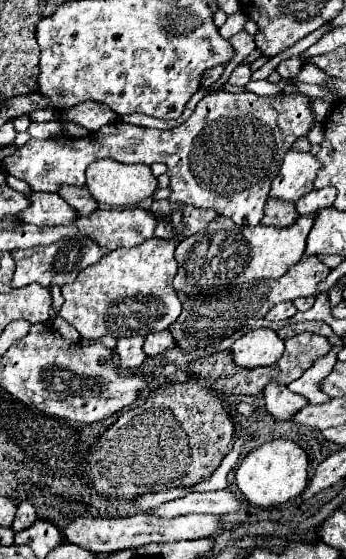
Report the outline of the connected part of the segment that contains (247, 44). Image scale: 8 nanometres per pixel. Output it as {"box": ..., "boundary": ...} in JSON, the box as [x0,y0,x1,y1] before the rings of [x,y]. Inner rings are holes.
{"box":[211,31,255,91],"boundary":[[[239,31],[237,35],[233,35],[233,37],[229,39],[229,43],[233,45],[235,55],[233,55],[233,59],[229,61],[229,65],[225,67],[225,71],[219,81],[217,81],[215,85],[212,85],[211,89],[213,89],[213,91],[218,90],[219,87],[227,83],[233,69],[235,69],[237,65],[241,65],[243,59],[245,59],[253,49],[255,49],[255,39],[253,39],[249,33],[245,33],[245,31]]]}

